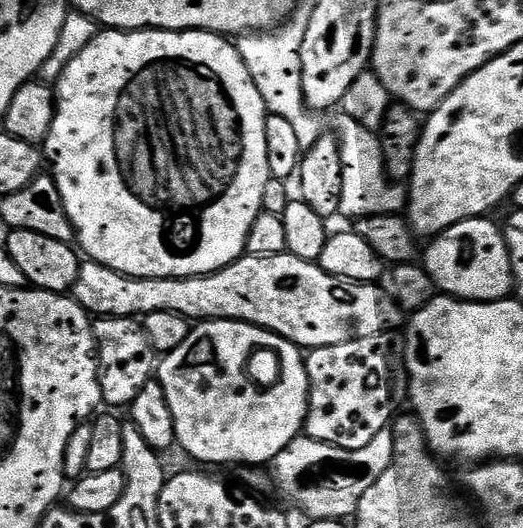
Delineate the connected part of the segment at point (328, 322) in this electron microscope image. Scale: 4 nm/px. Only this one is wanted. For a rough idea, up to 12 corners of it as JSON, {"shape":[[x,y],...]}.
{"shape":[[286,253],[212,275],[79,264],[95,317],[240,319],[300,349],[394,332],[405,312]]}

